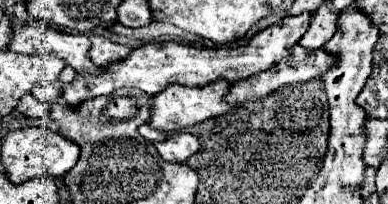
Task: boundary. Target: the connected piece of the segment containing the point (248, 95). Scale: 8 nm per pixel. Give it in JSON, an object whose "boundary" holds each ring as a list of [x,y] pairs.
{"boundary":[[[297,45],[293,47],[293,55],[285,59],[285,63],[277,63],[277,67],[271,67],[261,75],[253,75],[245,81],[233,83],[225,101],[231,103],[233,107],[239,107],[247,99],[265,97],[283,85],[305,83],[309,79],[321,77],[331,65],[333,65],[333,55],[325,55],[323,49],[307,51],[301,45]]]}

